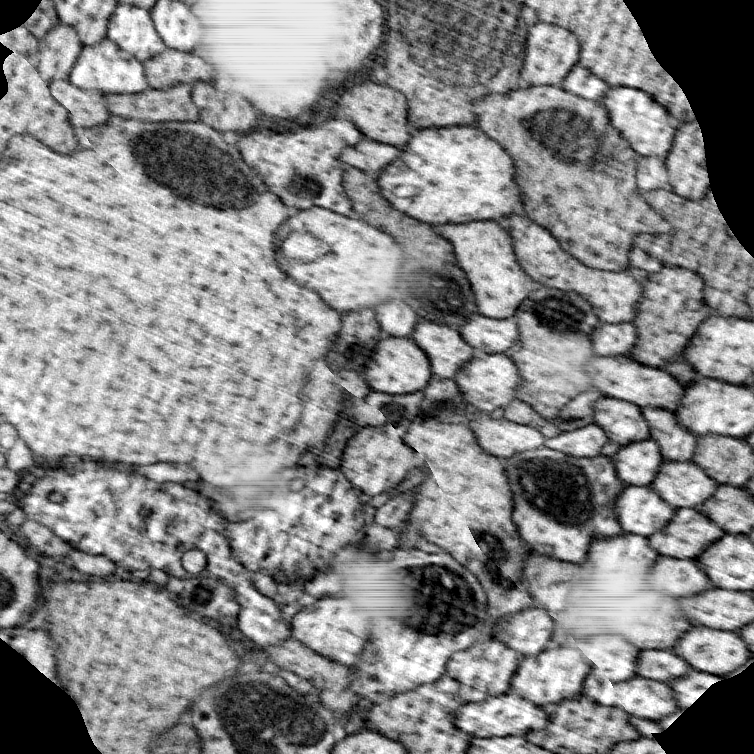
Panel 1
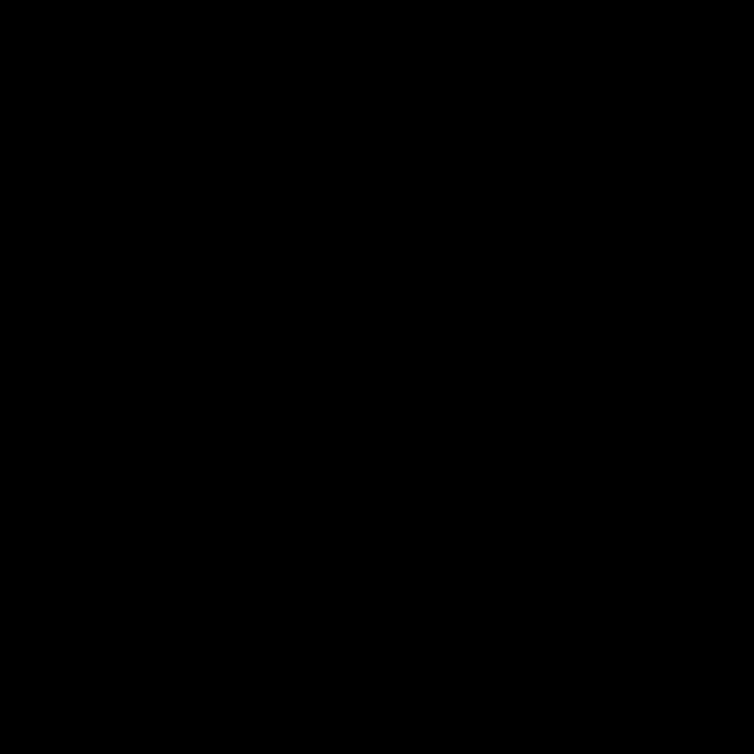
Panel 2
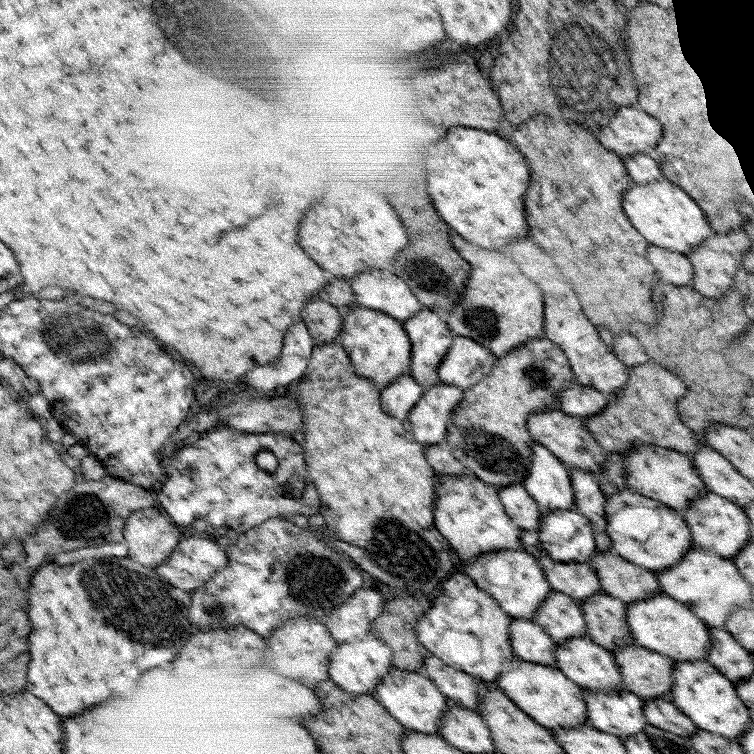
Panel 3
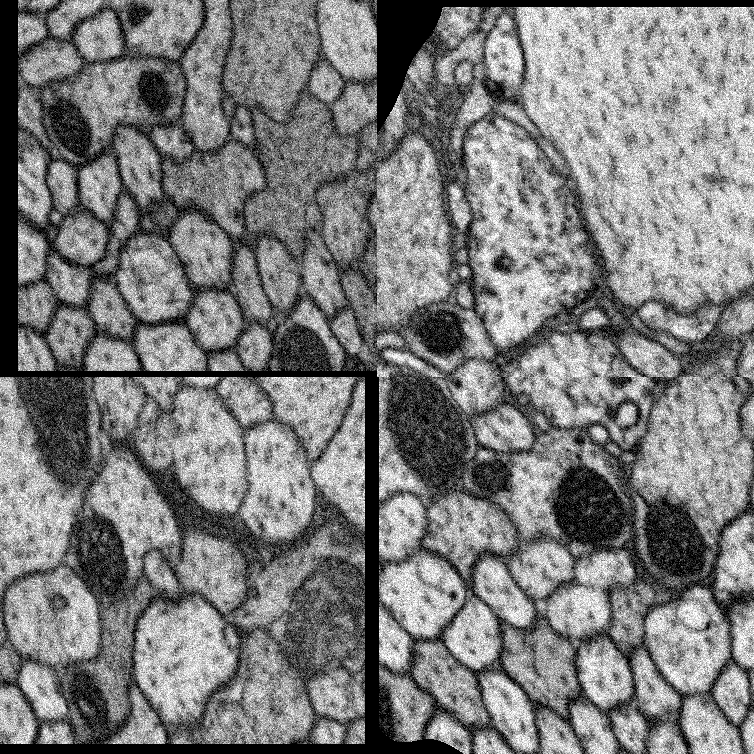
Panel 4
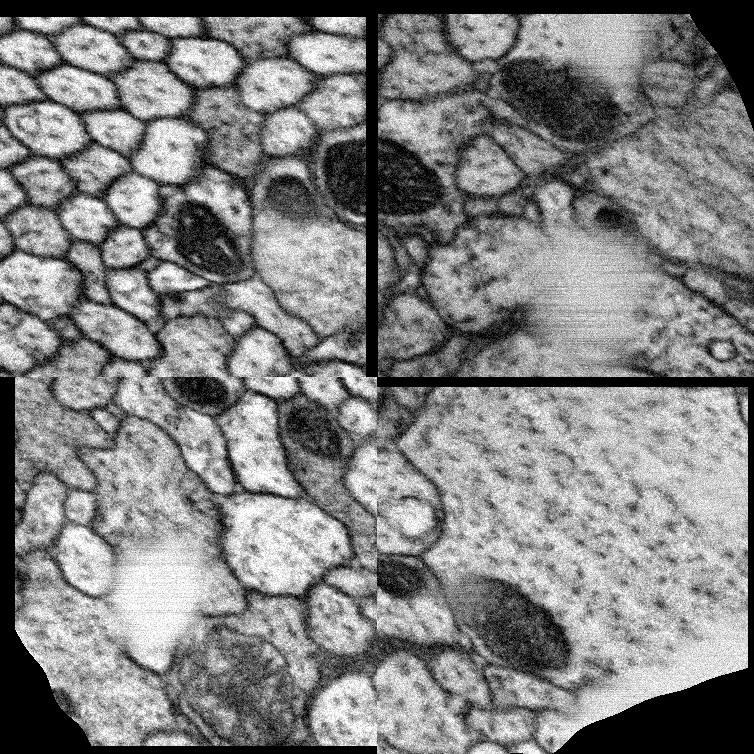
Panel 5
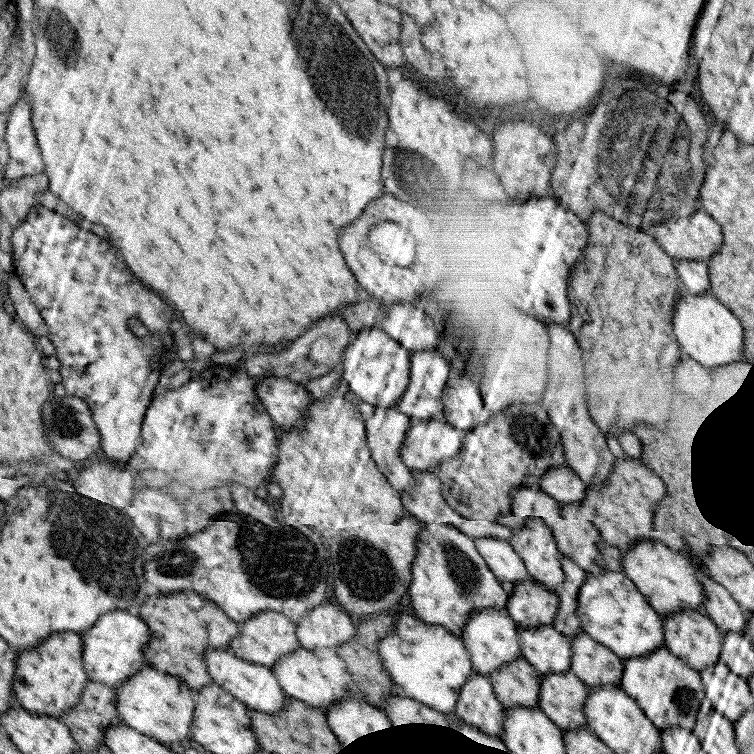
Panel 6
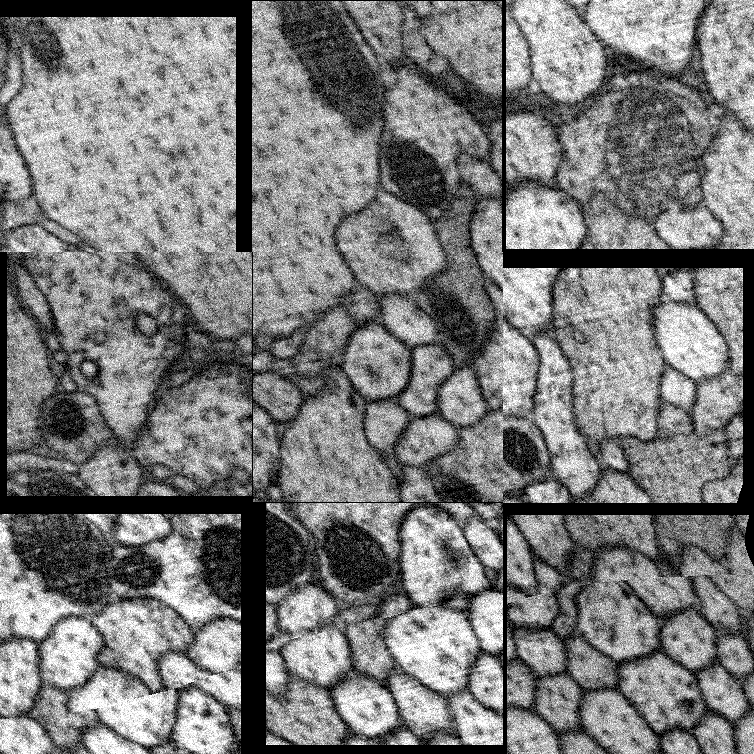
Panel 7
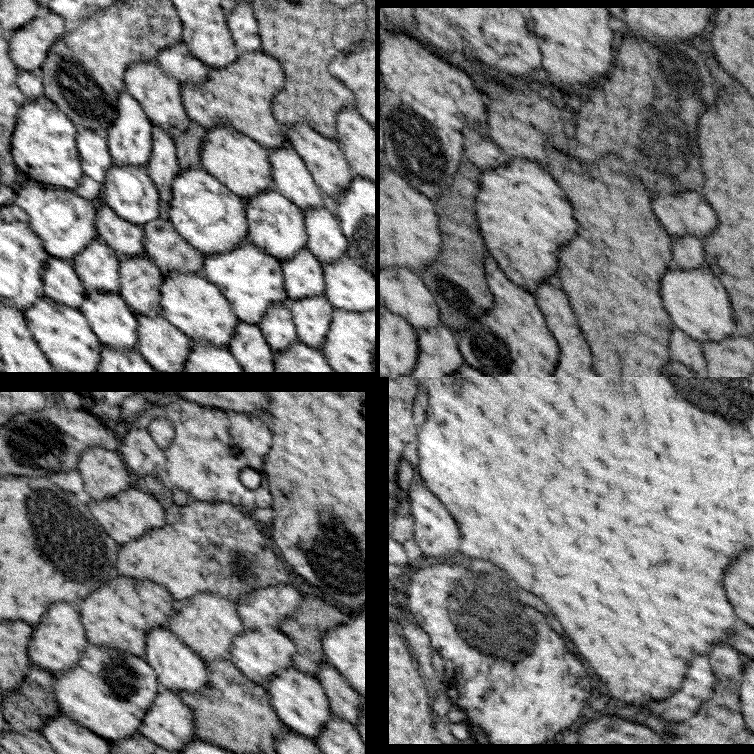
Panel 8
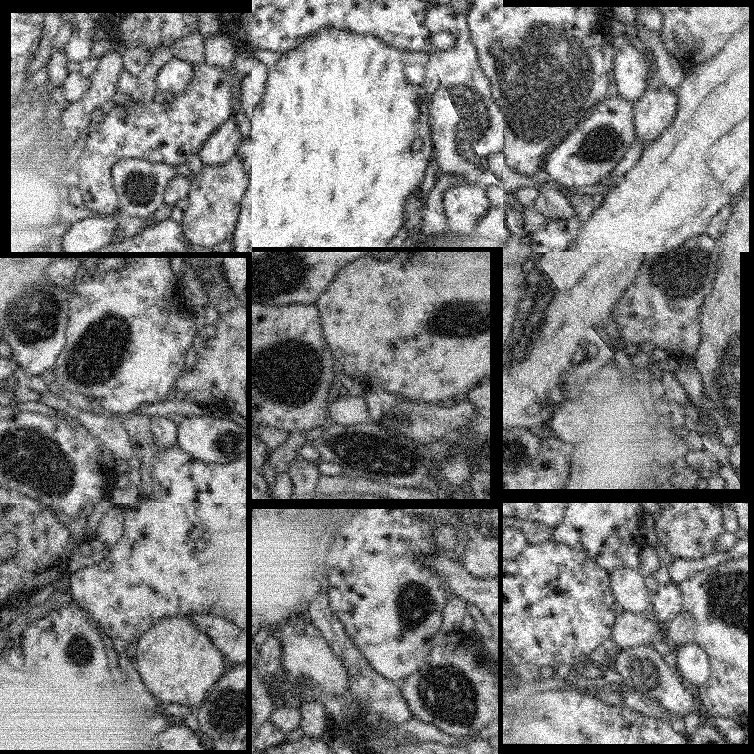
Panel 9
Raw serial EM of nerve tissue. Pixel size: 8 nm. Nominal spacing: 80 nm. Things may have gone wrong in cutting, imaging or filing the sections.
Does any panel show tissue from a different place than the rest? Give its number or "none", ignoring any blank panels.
9

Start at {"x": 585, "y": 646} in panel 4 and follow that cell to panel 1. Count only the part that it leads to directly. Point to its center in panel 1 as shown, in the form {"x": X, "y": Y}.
{"x": 606, "y": 658}

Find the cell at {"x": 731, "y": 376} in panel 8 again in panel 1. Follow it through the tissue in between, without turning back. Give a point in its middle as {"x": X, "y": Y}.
{"x": 688, "y": 174}

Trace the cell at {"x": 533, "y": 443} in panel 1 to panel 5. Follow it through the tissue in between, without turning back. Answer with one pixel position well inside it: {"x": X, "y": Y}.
{"x": 296, "y": 337}

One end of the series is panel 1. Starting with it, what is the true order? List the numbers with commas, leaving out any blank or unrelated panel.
1, 5, 6, 7, 4, 3, 8

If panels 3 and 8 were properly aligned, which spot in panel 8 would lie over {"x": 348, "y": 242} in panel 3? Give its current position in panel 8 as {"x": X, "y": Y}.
{"x": 390, "y": 247}

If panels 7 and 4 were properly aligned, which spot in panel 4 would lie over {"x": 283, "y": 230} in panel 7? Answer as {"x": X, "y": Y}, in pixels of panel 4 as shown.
{"x": 724, "y": 217}

